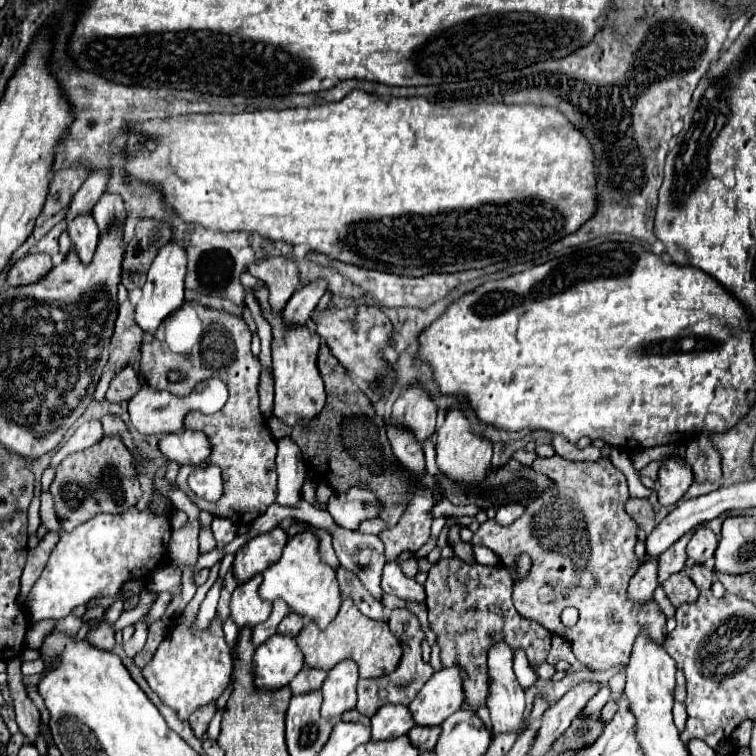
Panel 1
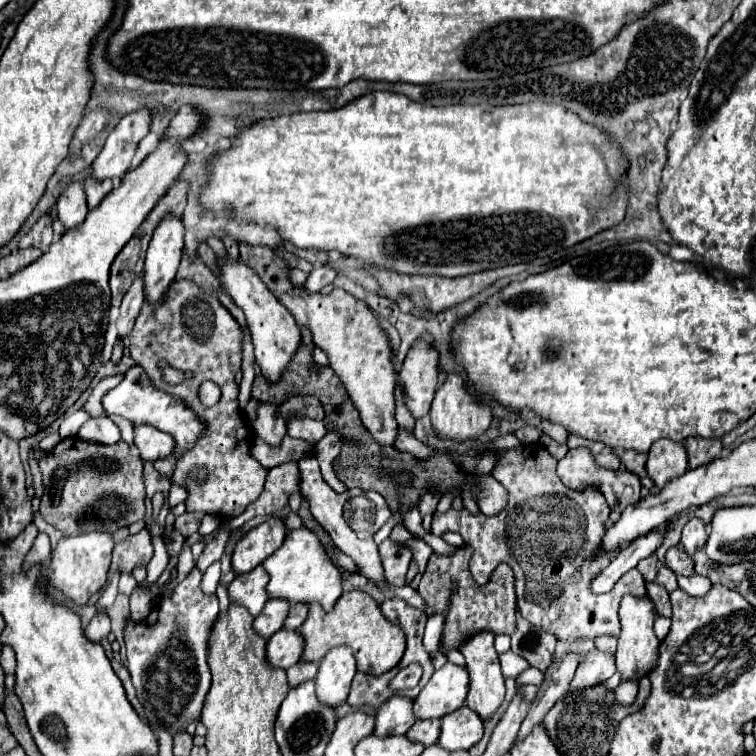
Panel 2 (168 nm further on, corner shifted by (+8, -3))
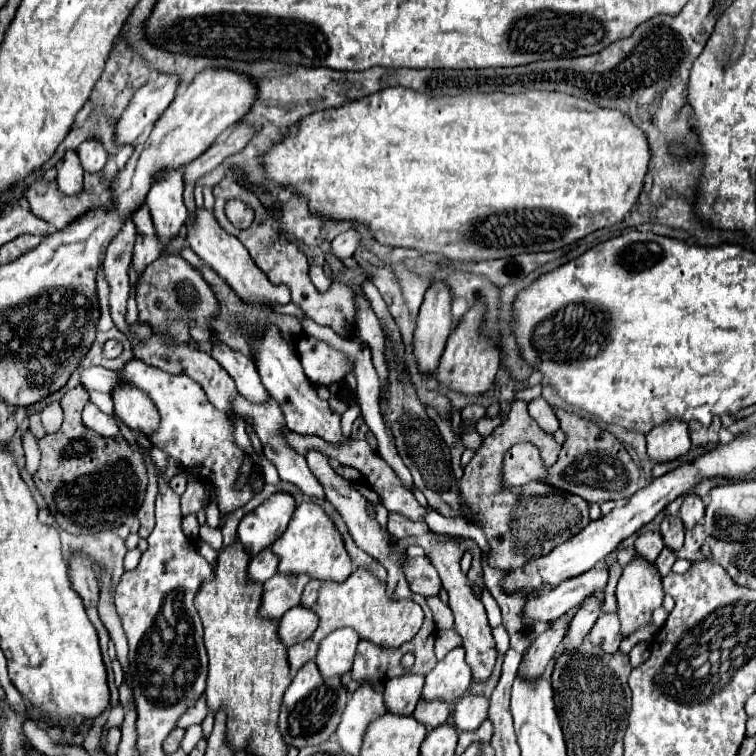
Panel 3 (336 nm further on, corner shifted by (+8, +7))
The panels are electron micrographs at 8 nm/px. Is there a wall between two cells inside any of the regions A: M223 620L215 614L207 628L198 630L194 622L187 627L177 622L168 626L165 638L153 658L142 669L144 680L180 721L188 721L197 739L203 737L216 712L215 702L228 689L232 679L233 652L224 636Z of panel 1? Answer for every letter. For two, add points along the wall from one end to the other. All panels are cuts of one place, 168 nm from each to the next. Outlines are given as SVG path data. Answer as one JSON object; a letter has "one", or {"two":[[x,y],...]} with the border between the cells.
{"A":{"two":[[214,702],[208,702],[197,708],[188,717],[188,720]]}}

